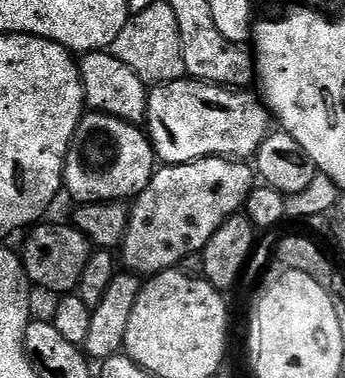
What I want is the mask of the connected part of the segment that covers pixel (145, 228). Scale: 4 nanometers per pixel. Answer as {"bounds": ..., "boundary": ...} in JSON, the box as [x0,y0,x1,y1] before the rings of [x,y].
{"bounds":[120,157,256,277],"boundary":[[[229,157],[197,159],[195,163],[176,163],[162,165],[155,170],[150,184],[137,192],[129,208],[130,220],[126,236],[122,239],[120,259],[127,263],[131,272],[142,277],[153,277],[161,271],[177,268],[189,255],[201,253],[208,245],[209,239],[222,225],[246,206],[246,199],[256,185],[256,175],[251,164],[235,161]]]}

